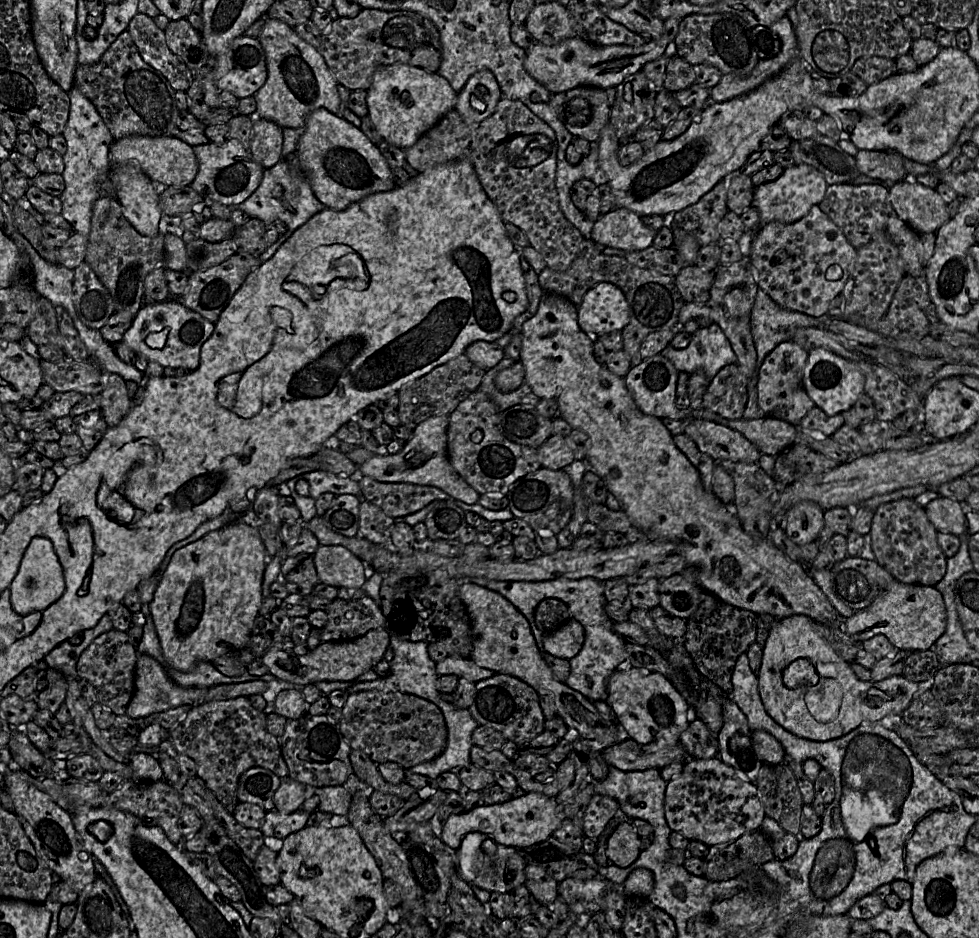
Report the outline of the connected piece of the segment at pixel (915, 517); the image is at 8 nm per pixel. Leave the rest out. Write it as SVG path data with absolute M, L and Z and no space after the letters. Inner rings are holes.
M911 498L882 503L874 512L869 532L875 560L892 574L896 580L923 586L935 586L946 573L947 557L937 543L937 533L938 530L929 521L924 507Z

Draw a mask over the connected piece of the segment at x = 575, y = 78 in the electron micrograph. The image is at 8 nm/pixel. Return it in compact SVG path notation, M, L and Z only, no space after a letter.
M677 18L664 20L661 36L638 47L628 45L596 46L576 35L552 46L535 42L526 51L524 69L551 94L565 92L579 86L601 89L616 87L627 76L641 71L646 63L663 55L667 45L674 41L680 21L681 19Z

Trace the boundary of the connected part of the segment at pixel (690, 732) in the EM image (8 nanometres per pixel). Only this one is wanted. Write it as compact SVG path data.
M697 718L681 733L678 743L690 759L710 759L717 757L719 753L717 734L713 734L707 725Z

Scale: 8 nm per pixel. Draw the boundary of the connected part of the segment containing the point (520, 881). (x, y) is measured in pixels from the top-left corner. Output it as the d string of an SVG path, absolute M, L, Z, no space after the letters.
M462 842L461 848L455 851L454 862L456 873L471 886L477 886L489 892L512 892L516 887L523 885L526 880L525 867L527 862L519 853L519 849L501 844L496 845L494 854L483 852L482 847L479 850L473 850L464 855L463 849L466 842Z

